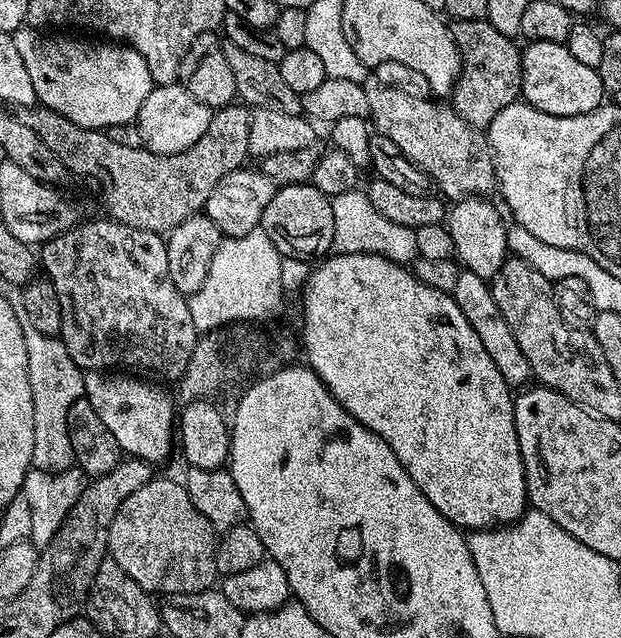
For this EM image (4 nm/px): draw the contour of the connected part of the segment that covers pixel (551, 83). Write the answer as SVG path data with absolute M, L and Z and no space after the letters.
M531 40L522 48L521 99L536 110L544 110L544 114L575 116L576 114L588 114L592 109L599 107L603 103L604 93L597 68L589 68L583 66L581 62L576 62L576 58L572 58L565 44Z

